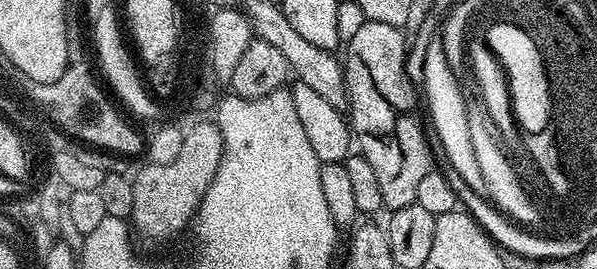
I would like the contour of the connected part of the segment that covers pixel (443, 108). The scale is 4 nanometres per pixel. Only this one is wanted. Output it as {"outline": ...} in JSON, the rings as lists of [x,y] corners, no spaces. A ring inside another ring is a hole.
{"outline":[[[435,35],[427,46],[427,55],[424,56],[423,64],[423,81],[420,83],[420,88],[425,90],[425,97],[423,93],[424,108],[425,105],[429,108],[427,120],[435,123],[435,132],[439,134],[439,139],[443,142],[443,148],[447,150],[447,155],[455,166],[455,171],[459,171],[459,176],[467,182],[467,187],[471,187],[471,191],[475,191],[480,197],[489,197],[489,188],[483,179],[483,171],[479,171],[479,159],[475,159],[475,143],[471,143],[471,133],[474,126],[469,123],[471,122],[469,105],[455,79],[451,63],[447,63],[447,51],[443,47],[440,36]]]}

